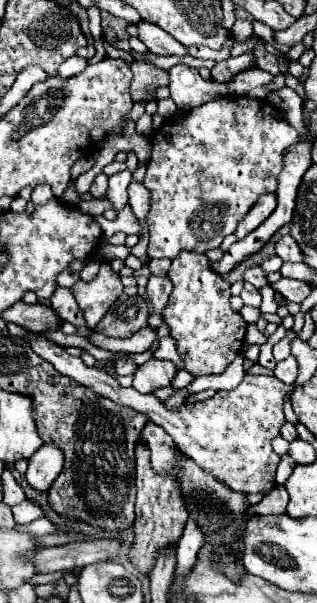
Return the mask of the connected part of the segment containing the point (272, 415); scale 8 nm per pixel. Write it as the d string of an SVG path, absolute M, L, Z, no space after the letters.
M29 335L29 345L59 373L75 379L79 385L85 385L101 397L107 397L119 405L145 413L149 421L161 425L173 437L173 441L177 441L185 455L189 455L205 473L213 475L231 491L245 495L267 495L275 487L275 469L281 457L273 453L271 439L279 435L279 427L285 421L283 397L291 389L291 385L279 383L279 379L273 375L255 377L247 373L239 387L231 391L217 391L215 397L207 401L197 401L197 405L183 403L179 409L169 409L155 395L137 393L133 387L121 387L109 373L95 367L87 367L81 361L81 357L69 355L65 347L59 347L41 335Z

